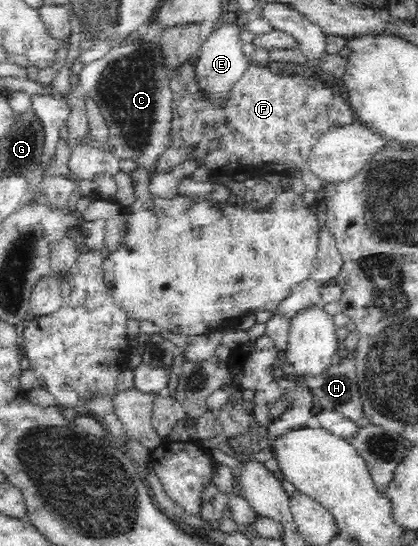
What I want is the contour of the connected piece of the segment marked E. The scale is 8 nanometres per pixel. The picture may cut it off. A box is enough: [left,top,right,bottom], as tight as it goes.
[195,22,250,100]

